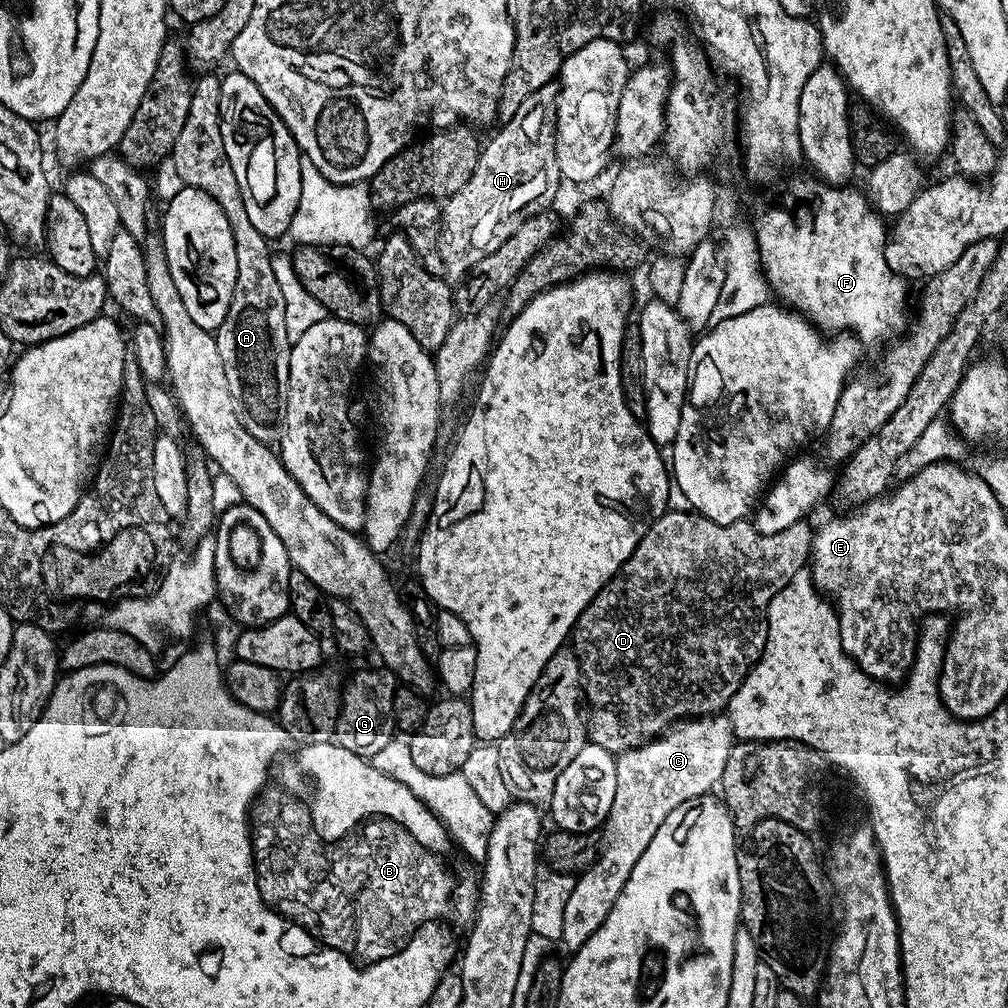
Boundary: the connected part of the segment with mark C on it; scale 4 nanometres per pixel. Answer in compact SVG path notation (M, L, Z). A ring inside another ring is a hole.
M713 714L681 723L652 743L644 745L643 748L626 750L616 756L614 802L602 825L604 840L602 836L596 861L575 877L570 898L566 898L566 906L562 910L562 934L559 943L565 944L569 953L579 950L586 942L586 938L590 938L590 934L594 934L594 930L598 930L598 926L606 922L606 914L610 914L614 902L618 902L618 894L622 894L622 886L626 886L634 866L638 866L638 858L646 854L646 846L650 846L650 838L658 834L658 826L662 826L662 822L666 822L666 818L670 818L670 814L678 810L682 802L707 796L719 785L722 774L726 770L726 762L732 753L733 743L732 723L728 721L727 715Z

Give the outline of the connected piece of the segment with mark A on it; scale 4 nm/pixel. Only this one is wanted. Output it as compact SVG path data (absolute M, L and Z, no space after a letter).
M212 74L201 75L204 77L192 85L190 114L186 114L186 126L182 126L178 142L174 142L171 157L182 184L210 194L210 198L222 206L222 214L226 214L226 222L230 222L232 227L238 278L226 318L214 333L216 349L222 358L228 389L236 403L236 411L240 413L242 426L246 426L248 433L258 438L258 442L276 446L284 437L290 378L292 340L286 318L290 304L284 301L286 290L272 265L272 256L268 252L269 237L254 230L254 222L250 222L250 214L246 214L246 202L242 202L242 190L238 190L238 178L234 178L234 170L226 158L226 146L222 146L221 77L208 75Z

